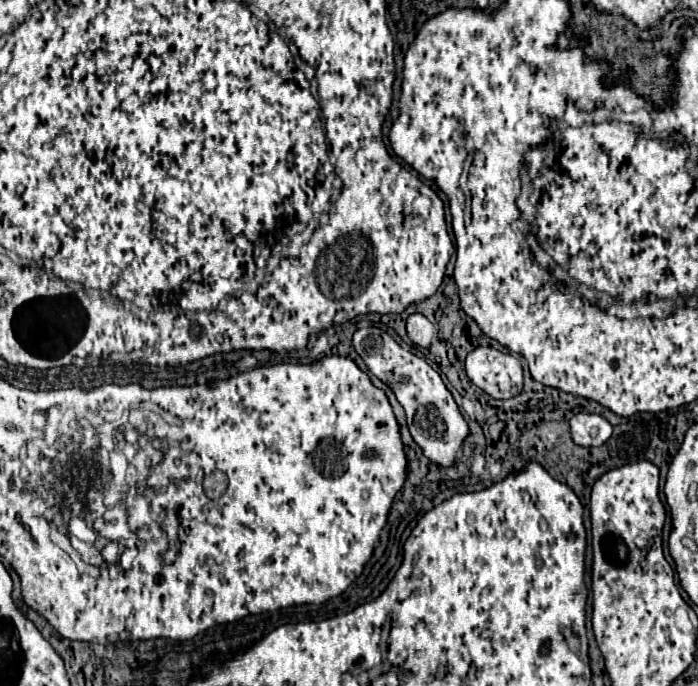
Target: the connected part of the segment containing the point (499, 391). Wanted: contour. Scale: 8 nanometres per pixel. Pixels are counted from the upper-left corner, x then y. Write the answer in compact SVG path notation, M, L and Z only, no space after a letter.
M476 347L466 357L470 381L494 399L512 399L522 391L522 359L494 347Z

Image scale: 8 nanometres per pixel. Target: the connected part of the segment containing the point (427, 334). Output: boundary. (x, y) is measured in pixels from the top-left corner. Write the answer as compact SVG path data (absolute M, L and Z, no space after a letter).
M414 313L408 317L408 337L414 345L428 347L436 335L436 327L420 313Z

